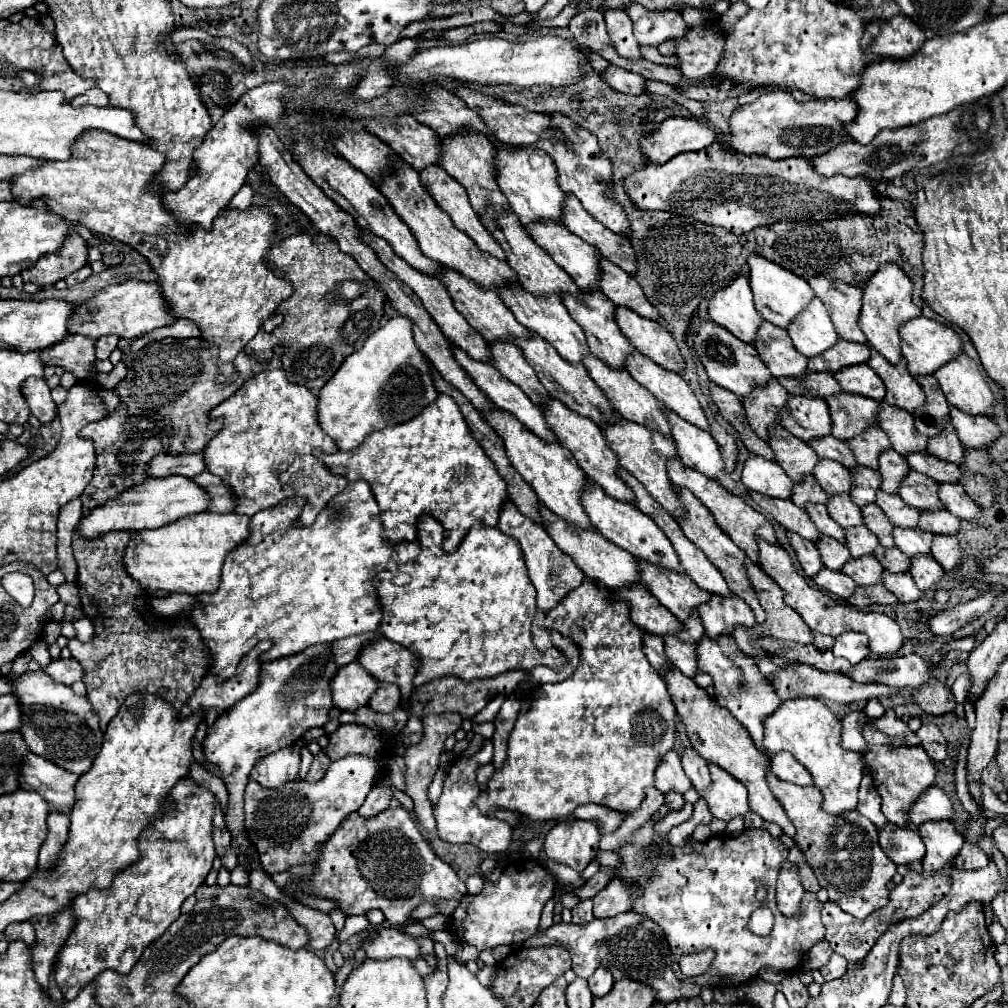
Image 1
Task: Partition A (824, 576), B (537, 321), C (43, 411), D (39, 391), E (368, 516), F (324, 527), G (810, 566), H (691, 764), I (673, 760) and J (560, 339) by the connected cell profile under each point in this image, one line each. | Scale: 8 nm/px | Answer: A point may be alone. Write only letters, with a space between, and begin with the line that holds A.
A
B J
C D
E F
G
H
I

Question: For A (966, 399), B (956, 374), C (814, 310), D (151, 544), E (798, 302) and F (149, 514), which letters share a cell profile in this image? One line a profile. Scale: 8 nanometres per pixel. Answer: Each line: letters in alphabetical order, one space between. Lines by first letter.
A B
C
D
E
F

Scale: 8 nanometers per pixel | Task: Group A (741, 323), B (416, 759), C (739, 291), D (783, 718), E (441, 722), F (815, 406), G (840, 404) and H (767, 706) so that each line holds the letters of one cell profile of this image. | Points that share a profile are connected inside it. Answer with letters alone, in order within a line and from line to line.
A C
B E
D
F
G
H

